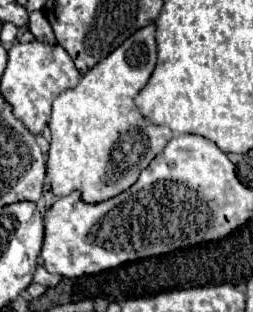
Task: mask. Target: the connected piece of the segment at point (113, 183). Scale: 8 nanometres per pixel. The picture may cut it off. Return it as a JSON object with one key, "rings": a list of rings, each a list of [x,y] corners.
{"rings":[[[151,22],[133,32],[117,50],[81,76],[75,88],[55,98],[47,160],[47,174],[55,196],[67,196],[73,190],[81,190],[85,202],[117,196],[133,186],[141,170],[167,146],[173,132],[167,126],[151,124],[135,108],[135,96],[147,86],[155,64],[155,22]]]}

